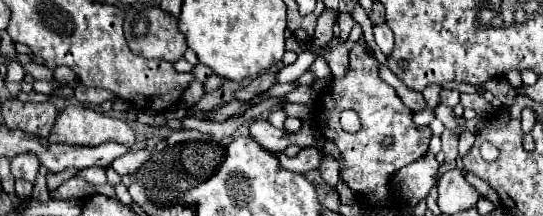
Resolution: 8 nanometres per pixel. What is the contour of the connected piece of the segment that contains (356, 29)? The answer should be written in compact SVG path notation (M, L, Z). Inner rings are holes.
M356 23L352 27L352 33L348 37L348 41L344 41L342 45L338 45L336 49L328 51L326 47L318 47L318 55L324 55L328 59L330 55L330 69L332 69L332 75L334 77L344 77L348 73L348 65L350 65L350 51L352 47L356 45L356 41L362 37L362 27Z

